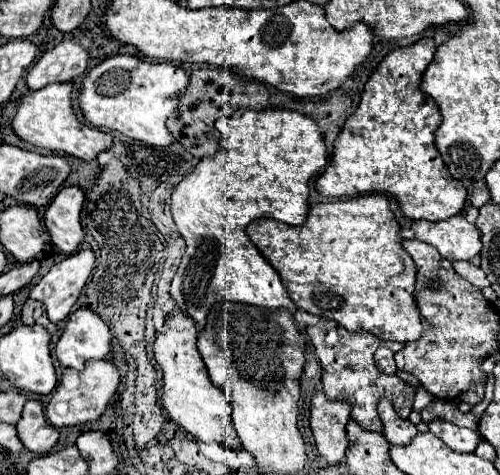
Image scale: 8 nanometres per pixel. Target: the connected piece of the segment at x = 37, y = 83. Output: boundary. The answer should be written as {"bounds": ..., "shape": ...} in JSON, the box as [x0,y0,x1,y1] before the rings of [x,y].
{"bounds":[25,40,89,90],"shape":[[[63,40],[37,60],[29,70],[25,84],[29,90],[41,90],[51,82],[69,82],[85,74],[87,66],[89,54],[77,42]]]}

